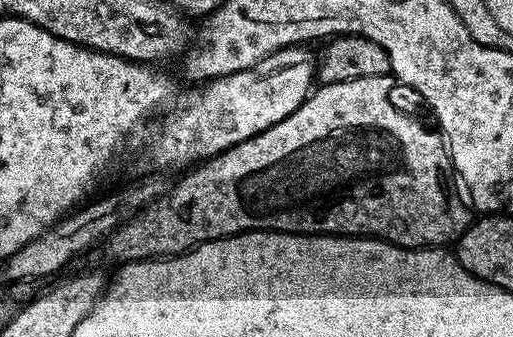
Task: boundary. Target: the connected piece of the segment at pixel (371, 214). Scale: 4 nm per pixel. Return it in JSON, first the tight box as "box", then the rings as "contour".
{"box":[107,74,471,261],"contour":[[[387,74],[359,77],[357,80],[318,86],[309,98],[303,101],[303,105],[299,105],[299,109],[295,109],[295,113],[291,113],[287,117],[283,117],[283,121],[263,129],[263,133],[259,133],[231,149],[220,151],[212,159],[206,159],[200,165],[194,166],[188,172],[190,175],[186,179],[181,180],[175,187],[170,186],[160,199],[150,203],[148,207],[144,207],[134,219],[128,219],[122,227],[116,227],[109,234],[107,240],[110,257],[121,259],[120,261],[172,257],[198,247],[200,243],[210,243],[213,239],[227,239],[231,235],[244,235],[246,231],[283,231],[294,235],[380,237],[388,242],[397,243],[401,247],[435,247],[452,244],[469,228],[471,219],[470,216],[465,215],[437,215],[449,207],[449,195],[445,192],[444,181],[441,180],[441,170],[450,166],[445,140],[441,138],[440,130],[428,131],[419,120],[404,115],[393,104],[393,83],[395,84],[394,76]]]}

